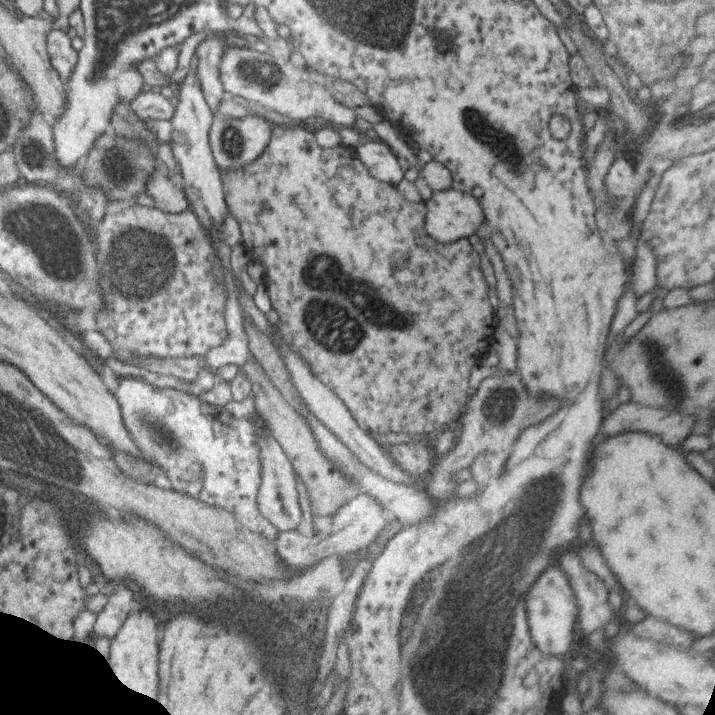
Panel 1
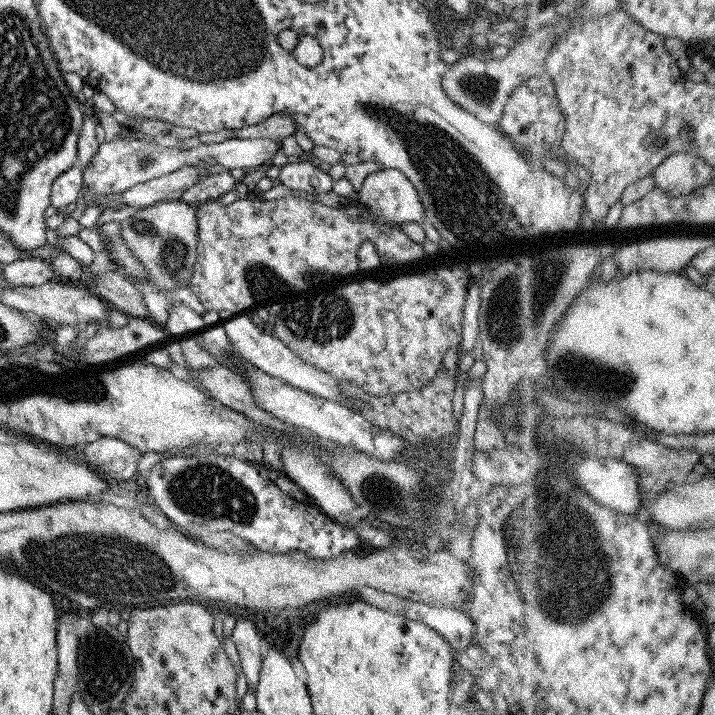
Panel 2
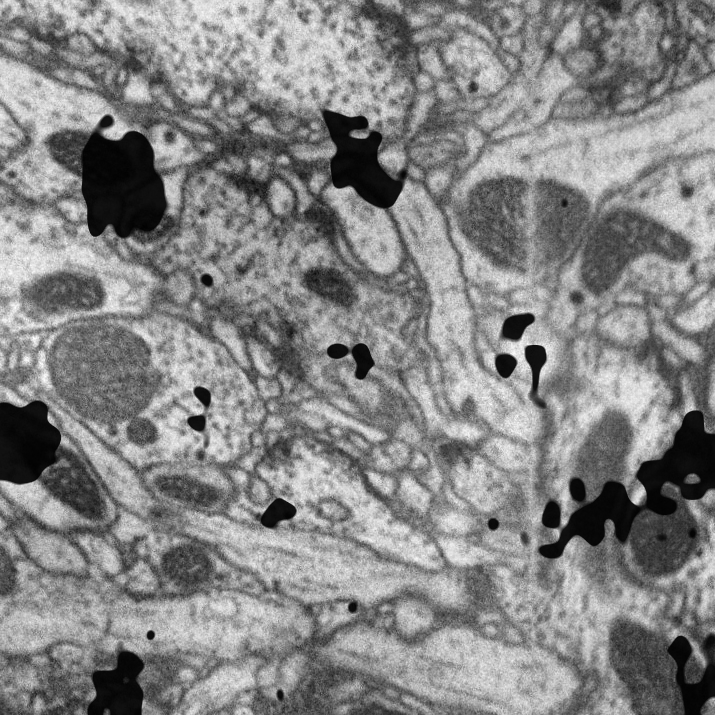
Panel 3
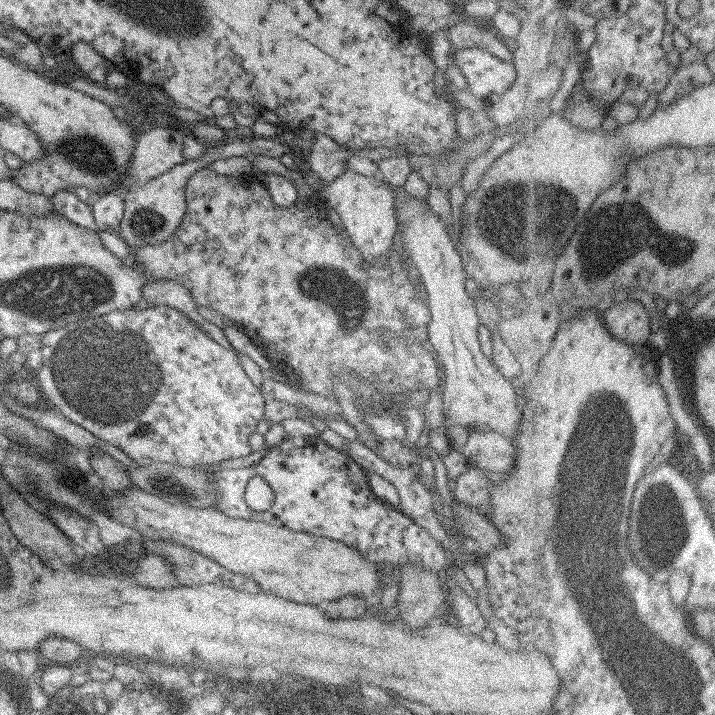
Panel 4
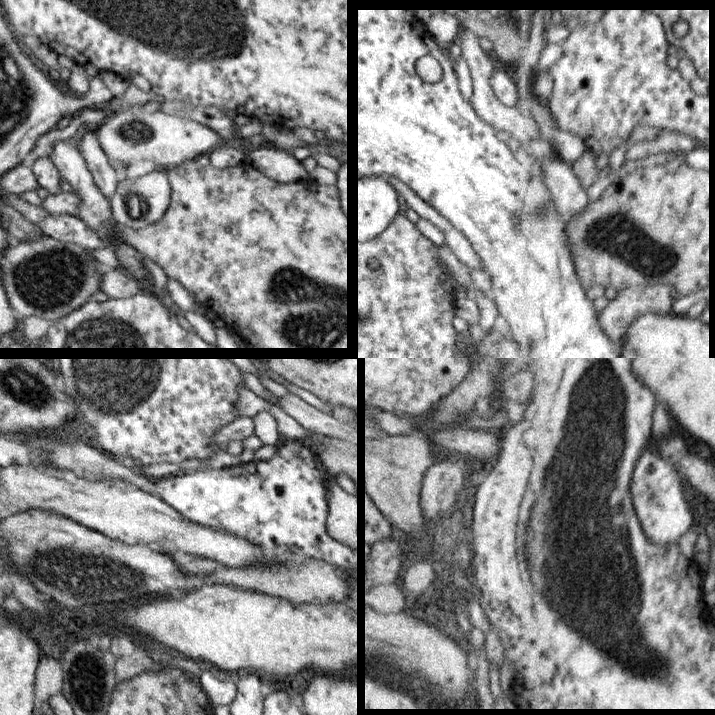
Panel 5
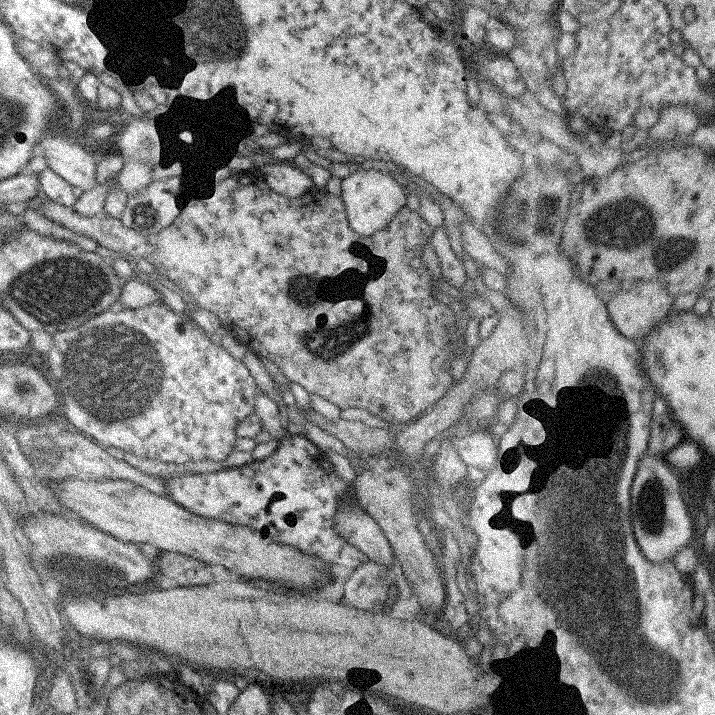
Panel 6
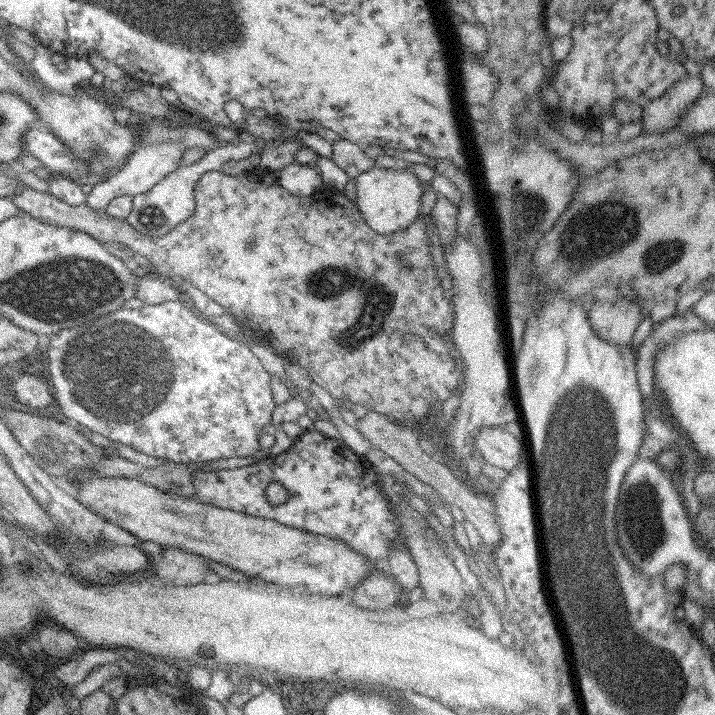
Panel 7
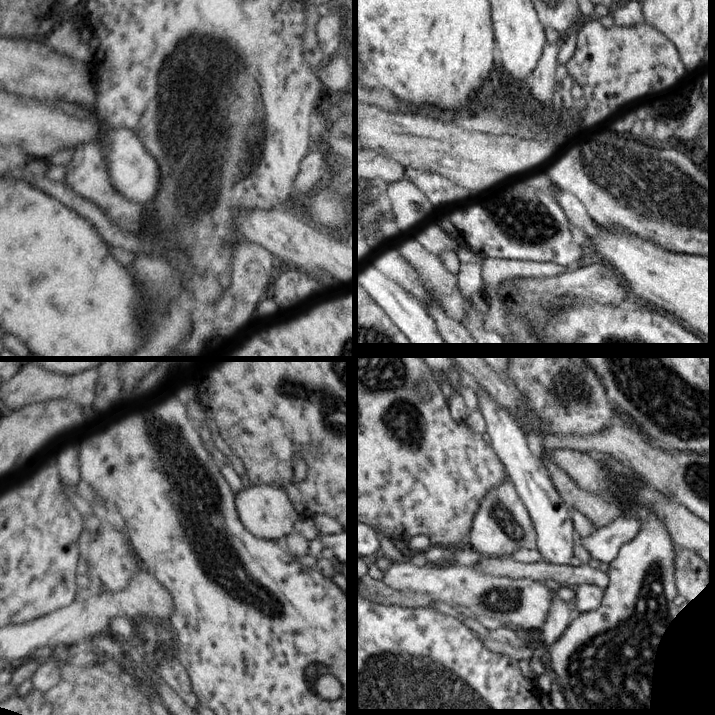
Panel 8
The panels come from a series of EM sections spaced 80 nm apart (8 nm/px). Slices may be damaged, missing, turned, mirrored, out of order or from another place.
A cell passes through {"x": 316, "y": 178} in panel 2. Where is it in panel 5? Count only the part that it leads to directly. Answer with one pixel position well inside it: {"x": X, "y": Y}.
{"x": 281, "y": 167}

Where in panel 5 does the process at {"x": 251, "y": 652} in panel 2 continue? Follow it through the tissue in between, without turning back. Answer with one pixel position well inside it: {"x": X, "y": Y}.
{"x": 247, "y": 711}

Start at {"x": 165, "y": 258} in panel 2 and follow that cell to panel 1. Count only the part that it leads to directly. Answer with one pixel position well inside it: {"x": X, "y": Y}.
{"x": 234, "y": 144}

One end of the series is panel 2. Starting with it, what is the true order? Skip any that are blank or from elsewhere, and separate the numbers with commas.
2, 8, 1, 5, 6, 7, 4, 3

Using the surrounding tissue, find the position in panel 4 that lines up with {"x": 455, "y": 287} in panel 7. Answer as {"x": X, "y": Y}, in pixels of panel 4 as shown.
{"x": 434, "y": 291}

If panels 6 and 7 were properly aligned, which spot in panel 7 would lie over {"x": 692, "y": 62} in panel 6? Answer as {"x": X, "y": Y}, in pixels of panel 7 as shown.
{"x": 682, "y": 64}

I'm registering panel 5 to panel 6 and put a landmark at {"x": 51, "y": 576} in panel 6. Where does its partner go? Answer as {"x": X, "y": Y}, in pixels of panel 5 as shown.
{"x": 50, "y": 577}

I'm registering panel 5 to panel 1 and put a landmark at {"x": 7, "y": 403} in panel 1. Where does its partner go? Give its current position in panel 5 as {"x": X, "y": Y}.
{"x": 62, "y": 553}

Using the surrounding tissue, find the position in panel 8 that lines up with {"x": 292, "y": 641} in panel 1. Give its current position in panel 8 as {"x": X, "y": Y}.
{"x": 364, "y": 64}

